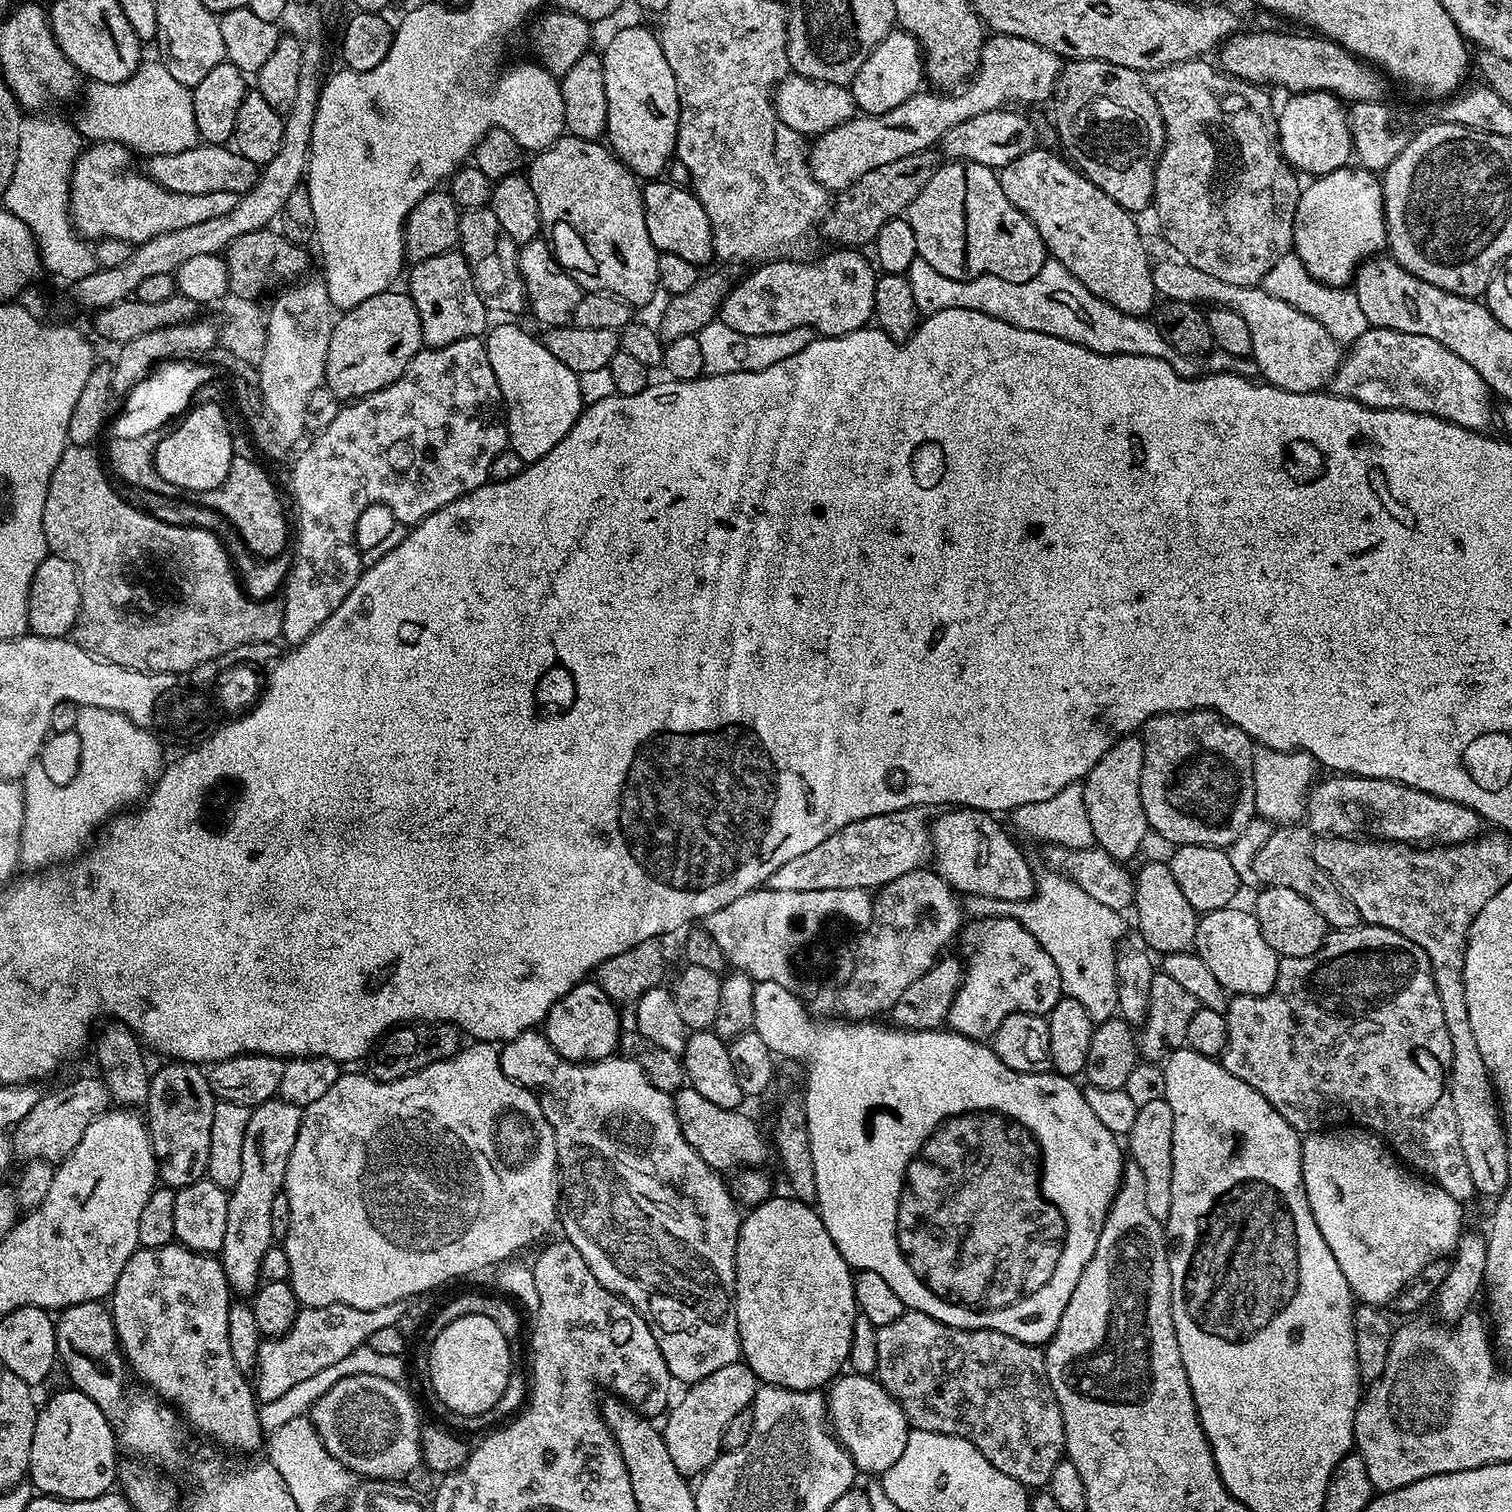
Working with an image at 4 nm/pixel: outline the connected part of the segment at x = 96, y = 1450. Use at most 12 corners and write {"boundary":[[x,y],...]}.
{"boundary":[[85,1392],[37,1411],[27,1479],[89,1500],[118,1480],[113,1421]]}

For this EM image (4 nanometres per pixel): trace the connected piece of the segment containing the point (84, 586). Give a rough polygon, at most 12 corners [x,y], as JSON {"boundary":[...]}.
{"boundary":[[69,444],[49,553],[91,656],[184,672],[279,641],[213,532],[119,496]]}

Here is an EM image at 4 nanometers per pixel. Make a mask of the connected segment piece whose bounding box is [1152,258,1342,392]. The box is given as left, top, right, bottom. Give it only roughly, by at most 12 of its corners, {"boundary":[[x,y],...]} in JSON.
{"boundary":[[1184,261],[1153,265],[1164,300],[1233,310],[1267,383],[1318,392],[1342,348],[1320,322],[1262,286]]}

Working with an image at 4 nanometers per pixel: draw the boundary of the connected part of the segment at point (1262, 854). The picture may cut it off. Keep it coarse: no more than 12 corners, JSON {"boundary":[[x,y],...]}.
{"boundary":[[1273,827],[1253,860],[1256,879],[1302,894],[1329,929],[1358,910],[1314,862],[1312,829]]}

